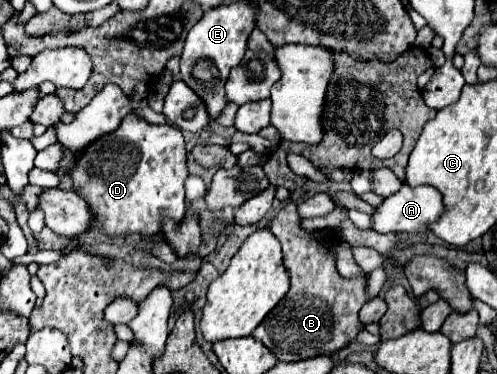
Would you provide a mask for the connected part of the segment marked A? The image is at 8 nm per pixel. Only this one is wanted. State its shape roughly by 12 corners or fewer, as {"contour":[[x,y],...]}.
{"contour":[[407,187],[373,213],[373,231],[427,231],[443,211],[435,187]]}

